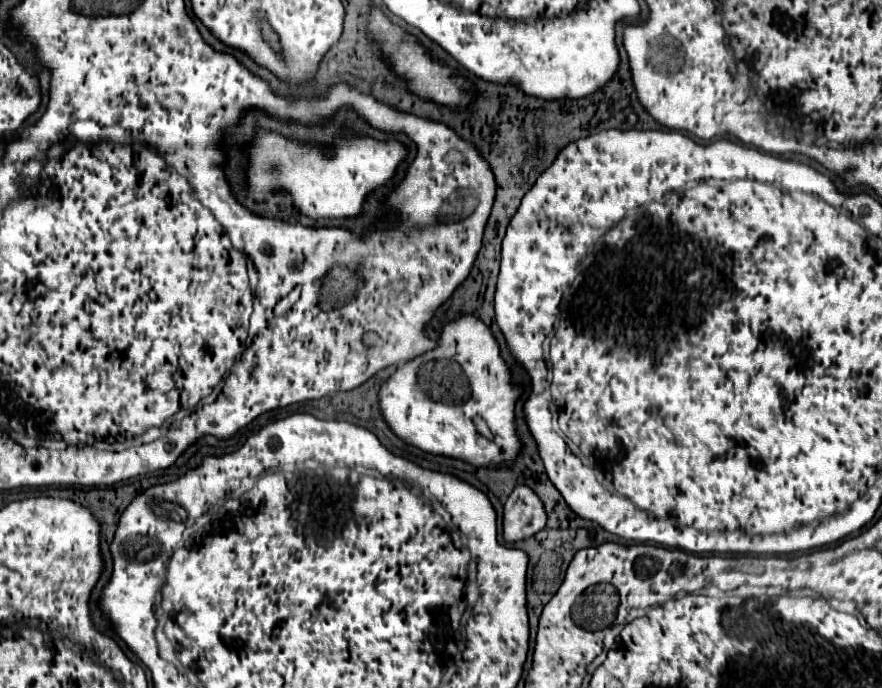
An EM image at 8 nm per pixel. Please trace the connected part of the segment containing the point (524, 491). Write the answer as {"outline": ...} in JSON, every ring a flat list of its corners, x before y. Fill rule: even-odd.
{"outline":[[518,485,504,503,504,541,516,543,528,539,542,531,546,525,546,511,538,495,526,487]]}

